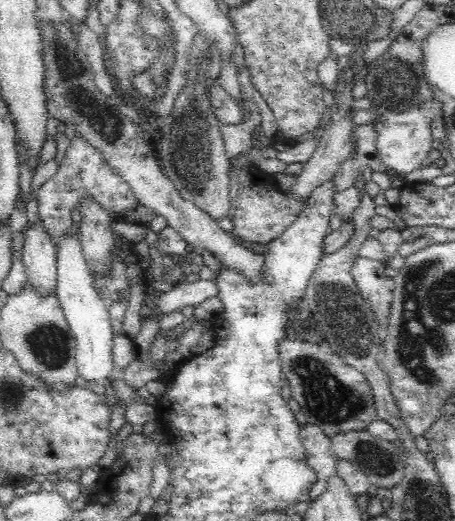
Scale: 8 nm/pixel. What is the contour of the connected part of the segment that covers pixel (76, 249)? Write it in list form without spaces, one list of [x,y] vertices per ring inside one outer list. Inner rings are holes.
[[[74,222],[74,224],[78,224],[78,237],[62,237],[60,247],[56,244],[57,283],[54,292],[58,296],[65,318],[69,323],[71,332],[73,333],[77,343],[75,357],[77,373],[84,377],[86,382],[96,381],[96,383],[104,385],[106,383],[106,379],[110,375],[114,375],[112,358],[112,341],[114,339],[114,334],[109,318],[109,311],[107,310],[108,302],[102,300],[94,289],[91,269],[86,263],[83,254],[83,247],[81,247],[79,223]]]

